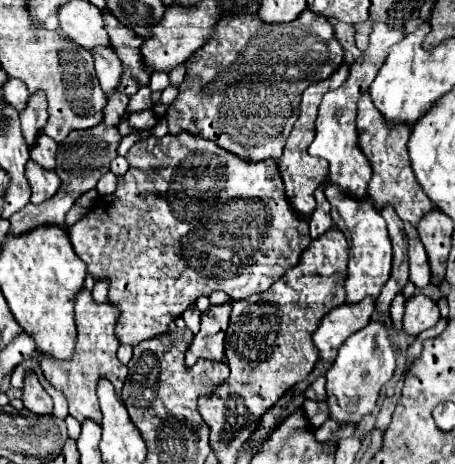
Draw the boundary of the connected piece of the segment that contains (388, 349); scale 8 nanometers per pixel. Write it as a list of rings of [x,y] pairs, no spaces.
[[[370,322],[368,328],[352,334],[338,352],[336,362],[326,372],[326,392],[330,418],[340,426],[358,426],[360,420],[376,406],[380,388],[394,374],[394,350],[388,340],[386,328],[378,322]]]

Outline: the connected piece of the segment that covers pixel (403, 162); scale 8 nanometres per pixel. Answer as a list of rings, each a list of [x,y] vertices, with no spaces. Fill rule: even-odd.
[[[364,94],[358,104],[356,130],[358,130],[358,148],[362,150],[362,154],[368,158],[372,166],[372,180],[368,184],[368,196],[372,198],[374,208],[382,210],[386,204],[390,204],[404,222],[410,222],[412,226],[416,226],[428,212],[432,212],[434,204],[424,194],[424,190],[416,182],[414,172],[410,168],[410,158],[408,158],[408,148],[406,148],[406,142],[410,138],[410,128],[388,128],[380,112],[376,112],[370,96]]]

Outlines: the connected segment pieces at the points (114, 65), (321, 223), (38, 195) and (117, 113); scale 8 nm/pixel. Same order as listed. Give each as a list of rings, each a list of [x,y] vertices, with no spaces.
[[[100,48],[100,52],[92,52],[96,60],[96,76],[106,96],[110,96],[120,86],[122,76],[122,62],[112,52],[112,48]]]
[[[324,182],[324,184],[316,190],[316,194],[314,194],[318,206],[316,206],[316,210],[314,210],[312,218],[310,218],[310,236],[312,236],[312,238],[320,238],[322,234],[326,234],[328,230],[334,228],[332,218],[330,218],[330,202],[326,200],[322,188],[326,188],[326,182]]]
[[[28,160],[26,176],[32,188],[32,198],[30,198],[32,204],[42,204],[44,200],[52,198],[60,188],[60,178],[56,176],[56,172],[48,172],[40,168],[34,160]]]
[[[116,92],[116,96],[110,96],[108,98],[108,108],[104,108],[104,122],[106,124],[112,124],[112,126],[118,126],[118,122],[124,118],[126,114],[126,108],[128,108],[128,102],[130,98],[124,96],[122,92]]]

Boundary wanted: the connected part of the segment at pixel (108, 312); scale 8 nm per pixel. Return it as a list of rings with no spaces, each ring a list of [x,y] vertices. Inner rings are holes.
[[[82,290],[80,296],[76,296],[76,326],[78,326],[78,338],[76,338],[76,354],[72,360],[52,360],[50,356],[40,354],[40,368],[46,376],[46,380],[60,390],[70,408],[70,416],[76,418],[80,424],[84,420],[94,420],[100,424],[100,406],[96,398],[96,386],[100,378],[108,378],[116,390],[116,396],[122,398],[122,386],[128,376],[128,368],[118,360],[116,350],[118,350],[118,340],[114,336],[114,326],[116,326],[116,308],[112,304],[94,304],[92,294],[88,290]]]

